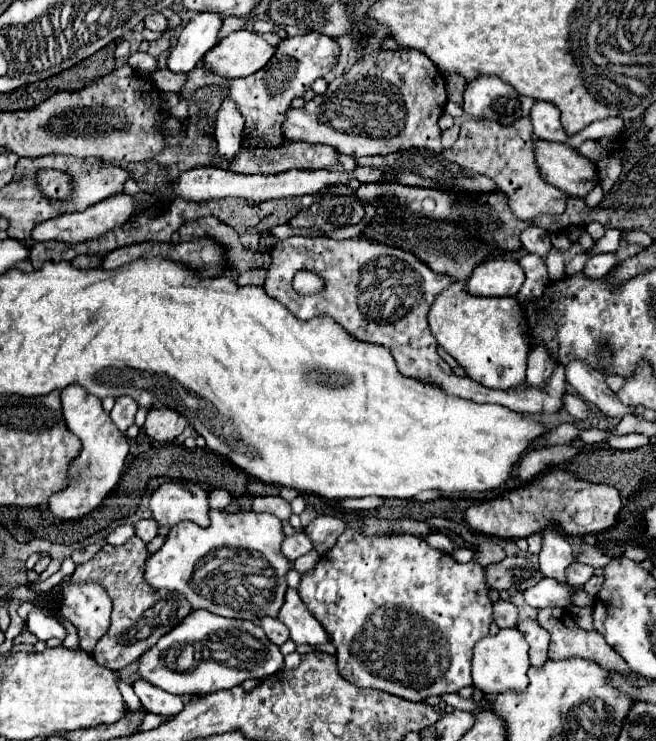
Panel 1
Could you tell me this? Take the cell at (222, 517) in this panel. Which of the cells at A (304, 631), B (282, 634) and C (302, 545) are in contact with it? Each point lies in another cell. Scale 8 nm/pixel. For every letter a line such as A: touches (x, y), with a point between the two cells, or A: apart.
A: touches (283, 602)
B: touches (267, 616)
C: touches (282, 552)

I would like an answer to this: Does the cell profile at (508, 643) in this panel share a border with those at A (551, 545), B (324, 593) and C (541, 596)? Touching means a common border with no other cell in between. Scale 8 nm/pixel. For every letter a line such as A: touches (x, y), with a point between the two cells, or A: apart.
A: apart
B: touches (472, 656)
C: apart

